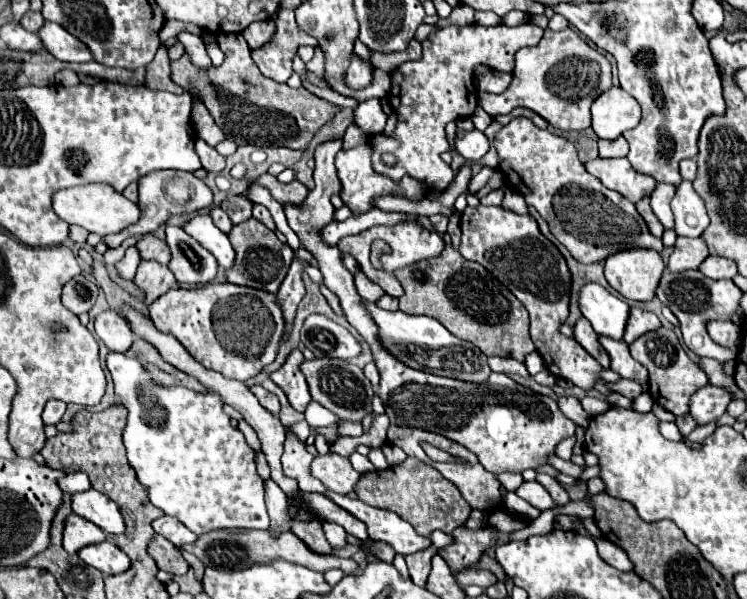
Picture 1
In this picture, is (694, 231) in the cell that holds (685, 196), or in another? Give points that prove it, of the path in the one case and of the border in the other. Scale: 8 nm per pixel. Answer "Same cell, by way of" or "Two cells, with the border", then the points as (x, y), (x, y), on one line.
Same cell, by way of (681, 224), (687, 229)

